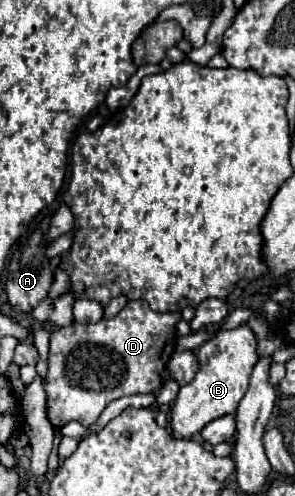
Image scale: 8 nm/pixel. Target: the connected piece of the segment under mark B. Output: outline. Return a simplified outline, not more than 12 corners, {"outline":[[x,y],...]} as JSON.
{"outline":[[241,324],[199,346],[171,408],[175,438],[235,414],[259,360]]}

